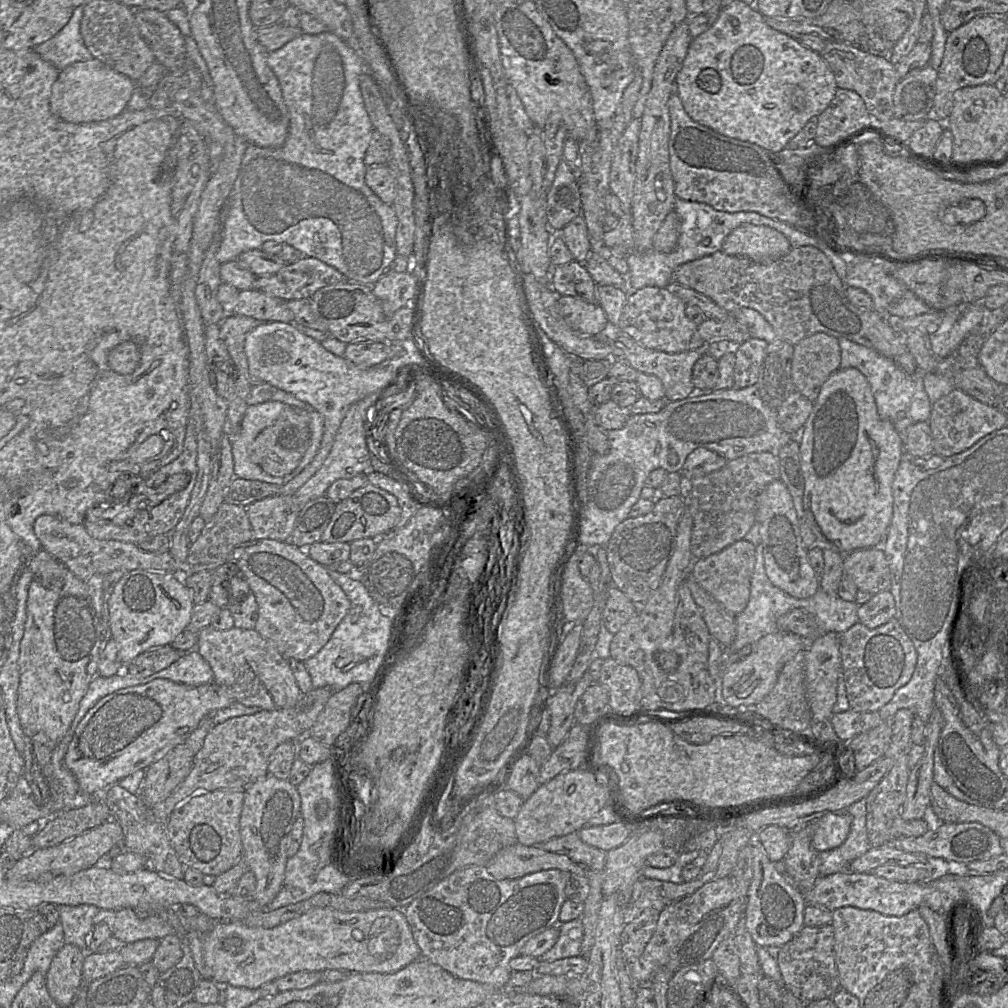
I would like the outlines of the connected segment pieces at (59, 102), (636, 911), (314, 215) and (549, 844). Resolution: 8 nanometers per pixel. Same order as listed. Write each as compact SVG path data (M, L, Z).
M100 60L75 62L60 71L50 95L50 111L57 118L74 124L104 121L121 114L136 87L129 77Z
M718 840L708 852L699 875L691 881L676 884L640 877L633 885L629 904L622 907L624 924L632 921L647 908L661 911L669 904L692 895L705 883L715 879L721 852L722 844Z
M329 31L316 35L300 34L280 49L268 53L267 64L279 81L282 96L289 111L290 123L287 138L280 147L259 147L254 144L247 145L242 157L237 179L227 204L224 210L222 210L218 230L221 236L221 243L217 251L217 260L221 264L235 261L243 252L261 249L263 243L273 240L278 243L291 245L295 249L303 252L306 256L317 258L329 266L334 267L345 275L349 282L374 285L378 279L386 273L387 268L397 256L395 234L398 221L391 204L384 203L365 183L367 166L364 163L364 157L374 130L365 109L360 90L360 76L364 72L369 72L367 71L367 65L359 52L356 52L344 40Z
M578 832L552 838L549 841L533 846L548 852L564 854L572 861L580 865L586 865L593 871L603 871L605 867L607 852L584 843L580 839Z

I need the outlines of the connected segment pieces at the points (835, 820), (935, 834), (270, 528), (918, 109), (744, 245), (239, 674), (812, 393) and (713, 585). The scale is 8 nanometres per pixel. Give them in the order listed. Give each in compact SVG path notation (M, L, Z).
M827 812L816 821L807 824L812 846L818 851L826 851L840 846L847 838L852 816L847 812Z
M931 822L930 829L919 837L893 839L884 845L893 846L898 850L909 853L924 854L927 858L942 858L964 864L988 860L1004 854L999 837L991 829L978 822Z
M294 494L272 495L250 504L246 512L254 540L289 541L300 510Z
M931 65L910 71L894 90L894 116L905 121L931 117L938 70Z
M743 224L724 239L721 250L728 255L771 263L785 256L791 248L788 239L777 230L762 225Z
M208 626L198 634L196 650L210 665L214 682L226 687L236 702L271 711L293 707L302 698L304 693L296 683L288 659L255 629L218 630Z
M826 333L810 335L794 345L791 377L795 390L813 403L828 377L840 369L838 339Z
M742 539L703 559L694 559L691 574L696 582L729 612L737 616L750 598L751 577L754 571L756 547Z

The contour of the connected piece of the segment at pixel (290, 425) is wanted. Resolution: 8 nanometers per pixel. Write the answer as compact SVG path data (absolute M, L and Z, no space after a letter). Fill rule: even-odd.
M287 406L279 418L262 430L249 446L249 456L253 463L274 477L291 473L300 463L310 444L309 410Z

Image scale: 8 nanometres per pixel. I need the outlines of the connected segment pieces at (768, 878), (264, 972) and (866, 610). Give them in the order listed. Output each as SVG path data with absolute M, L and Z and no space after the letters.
M752 841L753 877L748 889L744 911L745 926L757 946L782 947L803 927L803 914L807 905L803 893L781 873L766 855L762 846Z
M316 908L273 928L218 921L203 937L203 956L217 984L257 989L300 971L395 973L421 957L403 909L341 912Z
M890 590L881 591L863 605L860 605L857 615L859 622L869 629L886 624L895 616L895 600Z

